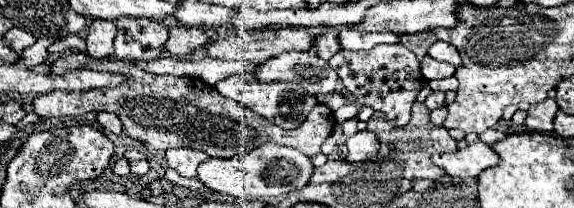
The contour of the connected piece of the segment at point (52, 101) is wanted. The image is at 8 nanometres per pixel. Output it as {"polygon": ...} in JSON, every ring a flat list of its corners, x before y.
{"polygon":[[74,51,70,55,58,57,50,63,50,73,61,76,67,71,87,68,94,71,118,71,128,75,130,81,110,89,88,89,86,93,66,93,52,91,40,95,32,101,34,113,40,117,64,117,64,115,86,115,92,111,112,111,124,123,124,133,136,141,142,141,154,149,172,149,172,147,190,147,202,149,210,157,234,157,238,153,248,153,268,141,294,147,302,151,306,157,314,157,320,153,322,143,332,135,334,129,334,113,326,105,316,105,306,121,298,129,282,129,266,117,256,115,234,99,222,97,214,87,202,83,200,79,190,77,172,77,172,75,152,75,144,69,128,62,112,59,92,59,86,53]]}

